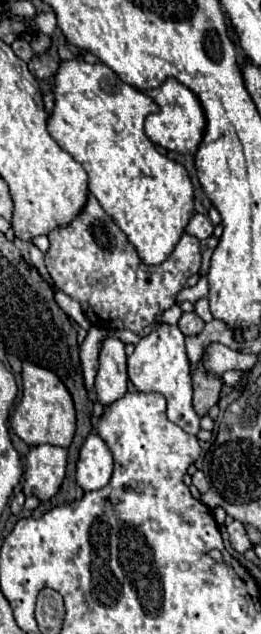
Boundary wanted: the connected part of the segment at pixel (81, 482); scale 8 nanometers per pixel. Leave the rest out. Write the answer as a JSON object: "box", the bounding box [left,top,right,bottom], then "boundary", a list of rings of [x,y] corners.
{"box":[77,433,113,491],"boundary":[[[91,433],[83,447],[77,461],[77,485],[83,491],[95,491],[109,483],[113,473],[113,457],[107,443]]]}

